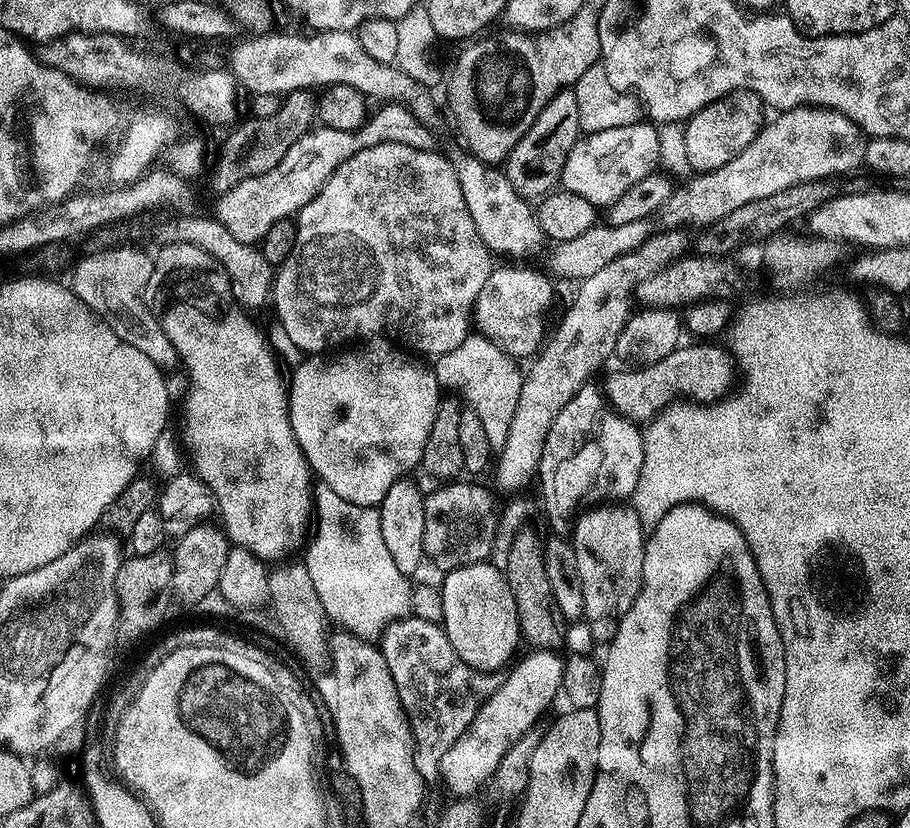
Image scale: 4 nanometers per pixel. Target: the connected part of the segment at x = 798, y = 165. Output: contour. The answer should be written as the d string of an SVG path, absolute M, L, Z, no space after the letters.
M789 108L781 111L780 116L776 121L765 123L760 129L760 133L754 138L754 142L750 142L750 146L746 146L746 150L742 150L742 154L738 154L734 158L730 158L730 162L726 162L726 166L718 166L712 172L701 172L693 175L693 180L688 180L684 185L675 187L672 191L672 197L666 201L662 209L662 217L664 216L665 225L673 225L677 222L684 222L680 220L689 220L692 224L702 224L701 226L709 226L715 223L716 220L725 218L730 214L732 210L743 206L754 199L769 198L772 194L776 194L779 191L786 190L787 187L798 186L799 183L809 183L812 180L827 181L830 176L840 176L843 172L852 172L857 167L861 167L864 158L864 146L866 143L865 137L862 135L860 127L857 124L850 122L848 118L838 114L837 112L831 112L828 108Z

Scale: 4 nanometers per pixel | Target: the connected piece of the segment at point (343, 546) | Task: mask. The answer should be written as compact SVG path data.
M317 483L314 488L314 526L315 522L316 533L313 536L311 533L303 549L302 563L306 570L310 570L314 590L318 590L318 598L322 598L325 617L331 621L338 620L342 623L339 625L358 636L376 638L392 620L401 620L409 615L413 581L394 566L394 558L390 558L390 550L386 550L386 542L382 542L380 513L376 508L354 506L354 502L338 498L330 486Z

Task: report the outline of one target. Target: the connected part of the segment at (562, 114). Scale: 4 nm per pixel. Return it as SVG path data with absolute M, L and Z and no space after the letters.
M571 87L561 88L546 102L542 114L534 118L530 130L522 134L522 138L510 150L508 159L503 161L502 171L514 186L518 195L529 202L539 201L560 184L562 166L566 166L566 158L570 150L582 135L582 125L578 114L578 98Z

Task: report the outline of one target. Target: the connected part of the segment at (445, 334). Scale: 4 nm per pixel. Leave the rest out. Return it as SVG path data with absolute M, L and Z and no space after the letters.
M375 144L358 150L336 167L316 196L310 198L310 202L306 202L295 214L292 249L288 257L275 269L270 300L273 305L276 303L276 316L280 319L285 334L296 340L298 347L324 350L328 344L347 345L352 342L347 340L360 335L364 336L360 338L387 338L399 342L413 353L421 352L416 353L421 357L435 358L462 346L462 342L473 331L476 299L482 294L482 286L486 286L486 278L490 278L494 256L489 252L486 242L478 238L478 230L474 230L474 218L470 218L470 210L466 210L462 186L458 186L455 163L451 159L448 161L446 157L439 156L438 153L436 150L427 152L405 144Z

